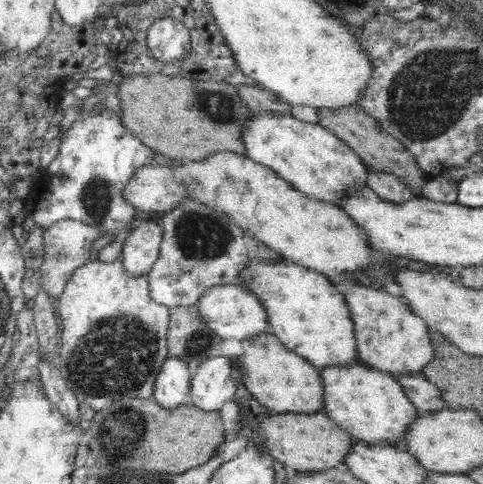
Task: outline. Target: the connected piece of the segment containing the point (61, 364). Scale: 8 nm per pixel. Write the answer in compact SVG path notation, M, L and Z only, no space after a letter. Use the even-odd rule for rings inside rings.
M120 256L112 260L112 262L102 262L96 259L94 262L87 262L81 267L76 268L73 275L69 278L63 293L57 298L57 310L60 314L62 323L62 334L60 337L61 343L59 346L59 354L56 356L56 364L62 377L66 380L68 388L77 396L79 402L87 403L94 411L102 410L110 406L110 402L114 399L121 399L124 397L132 398L152 398L154 397L154 390L156 388L156 378L162 370L162 366L168 356L168 328L170 320L170 309L161 302L154 301L152 293L150 293L149 273L144 274L130 274L126 269L124 259Z

